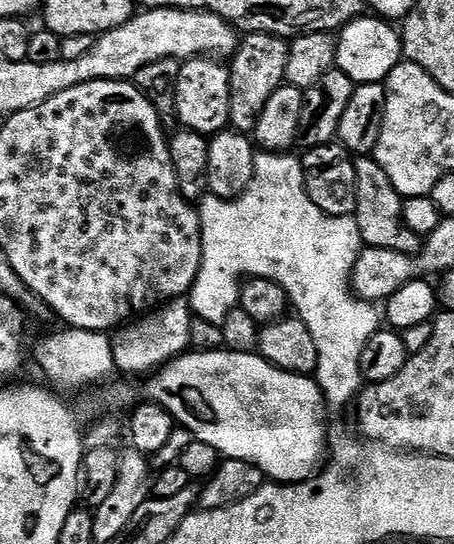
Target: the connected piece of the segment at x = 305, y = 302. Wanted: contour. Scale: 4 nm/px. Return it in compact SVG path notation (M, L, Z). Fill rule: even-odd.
M259 152L256 153L255 163L253 164L253 180L249 180L249 188L245 188L245 192L239 198L213 198L204 197L198 203L199 223L201 224L201 240L203 241L203 255L201 256L201 268L197 272L197 280L192 284L189 291L189 301L191 304L191 313L194 317L201 320L209 320L210 322L223 323L227 318L227 313L236 309L239 304L239 287L241 279L247 278L268 278L277 284L281 284L281 288L285 288L290 305L293 307L294 313L309 328L309 332L313 332L313 340L317 344L317 368L314 377L317 379L320 391L328 405L347 406L356 401L357 395L364 385L363 377L359 371L359 357L361 356L361 348L365 348L365 344L369 340L369 336L380 329L381 318L375 315L376 307L370 302L363 301L355 295L355 291L351 289L351 273L357 262L357 256L360 250L364 249L363 241L359 235L359 229L355 223L354 217L344 216L342 218L332 218L330 214L323 214L321 208L317 208L317 204L313 204L313 200L309 200L306 190L303 188L303 163L298 157L294 158L291 152Z

